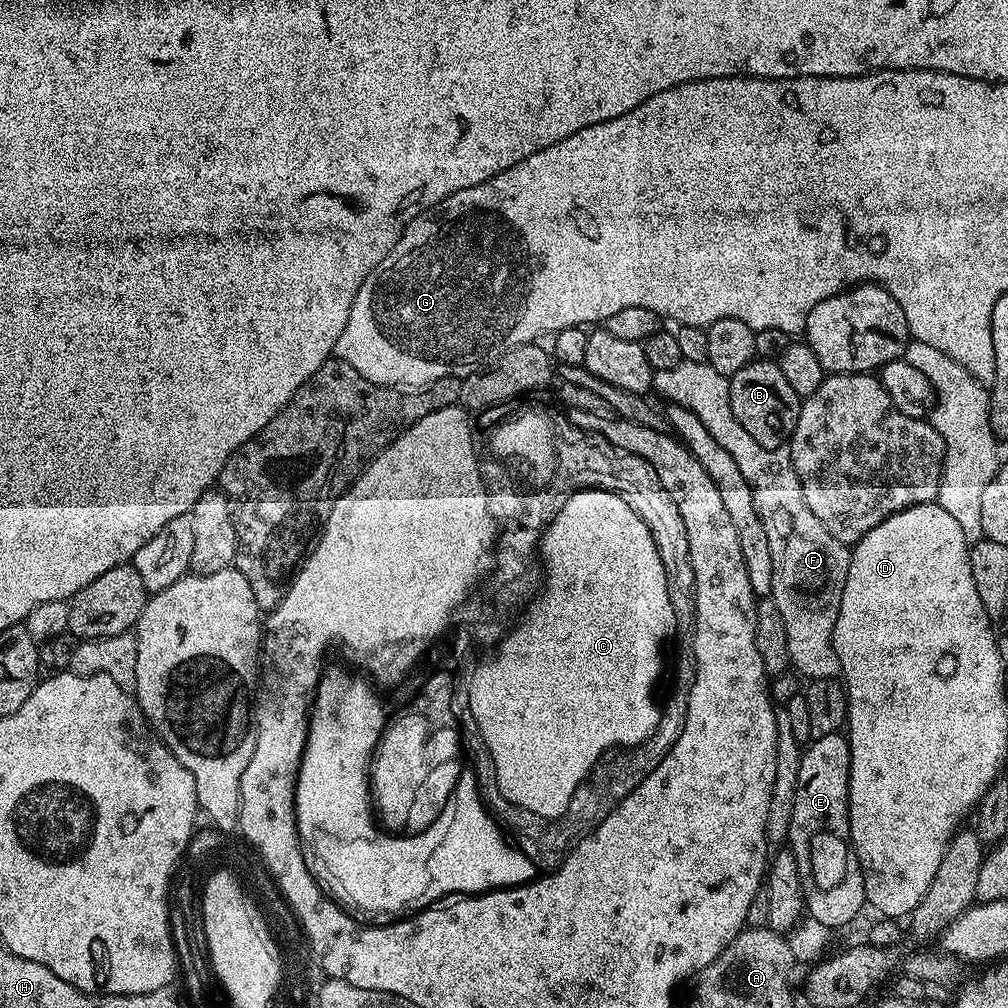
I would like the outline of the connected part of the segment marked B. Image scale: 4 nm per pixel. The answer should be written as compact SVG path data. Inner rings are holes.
M749 366L738 370L729 379L730 410L734 410L734 418L738 418L738 422L742 422L742 430L746 430L746 434L750 434L750 438L754 438L754 442L758 442L758 446L783 448L791 441L794 426L798 426L798 414L800 413L802 398L798 394L794 394L794 389L790 387L790 382L786 382L786 377L782 375L779 366L772 366L772 368L756 367Z

